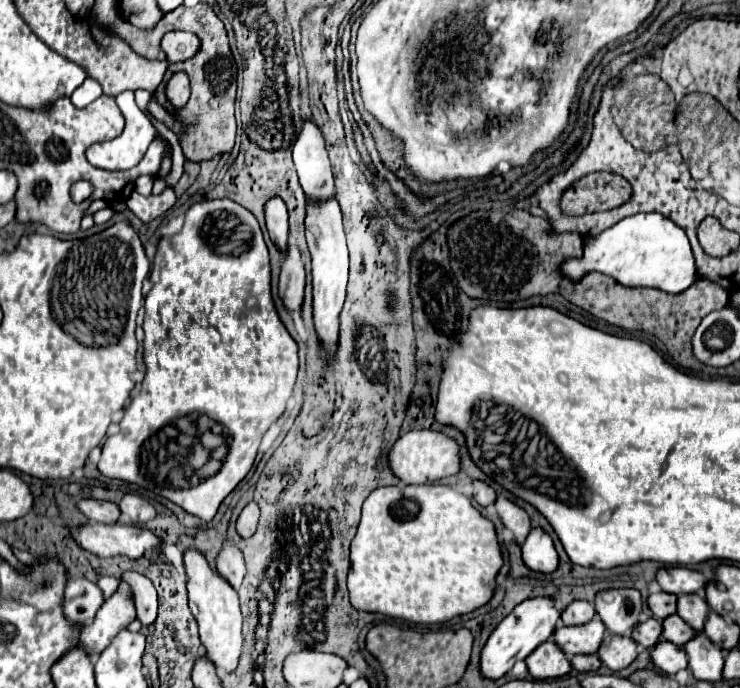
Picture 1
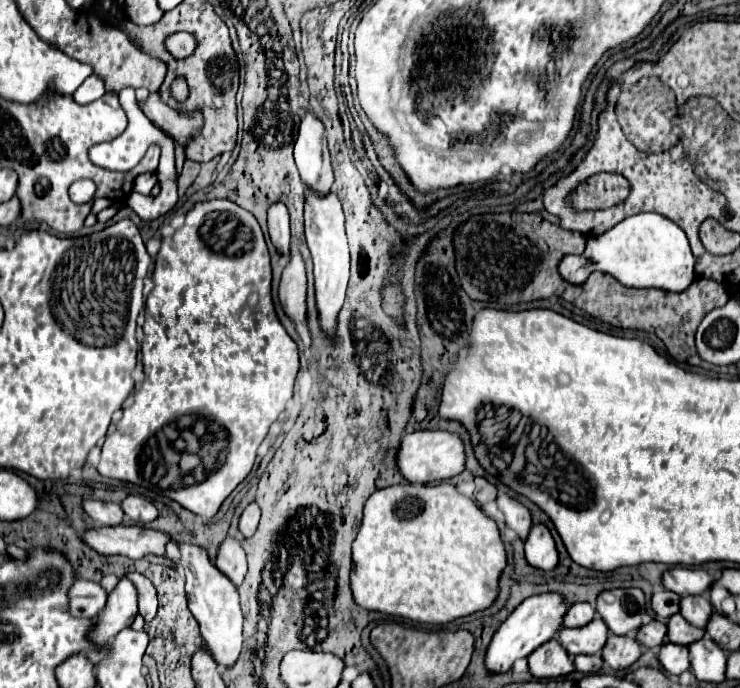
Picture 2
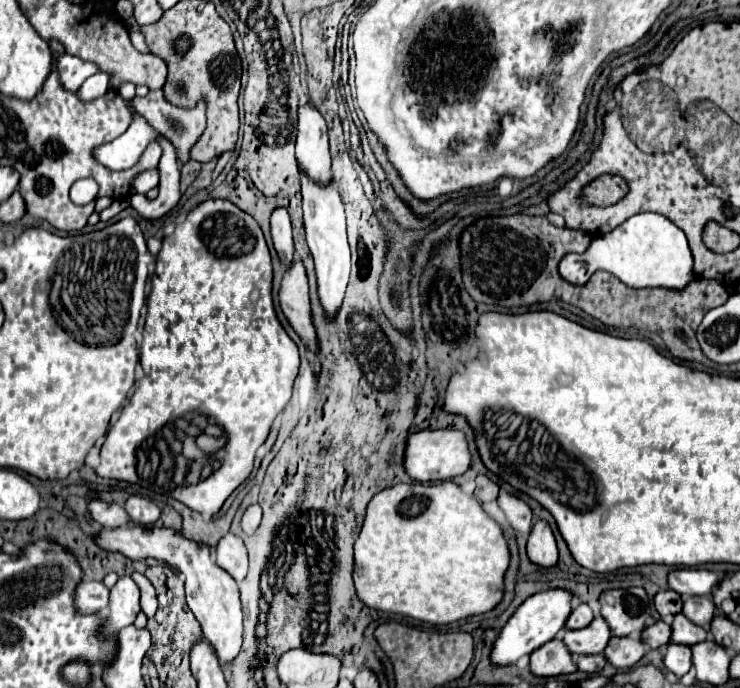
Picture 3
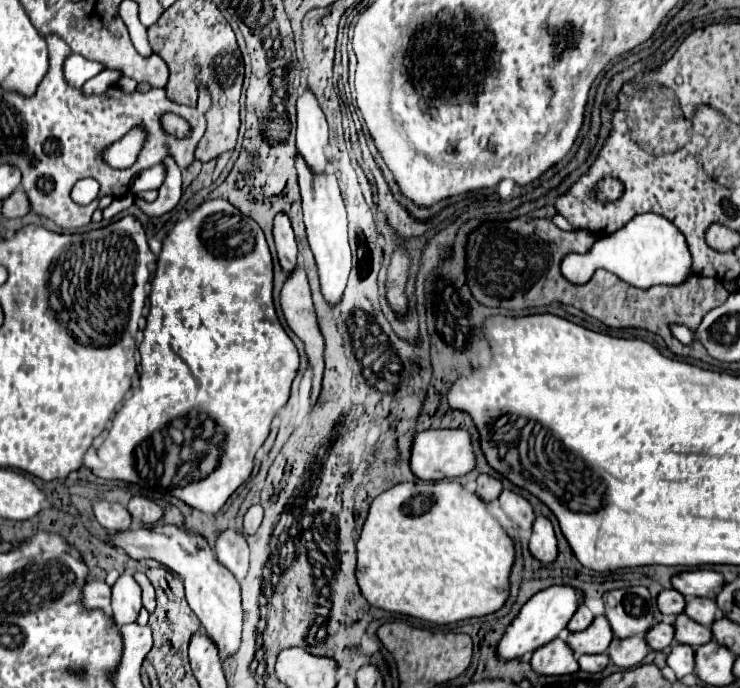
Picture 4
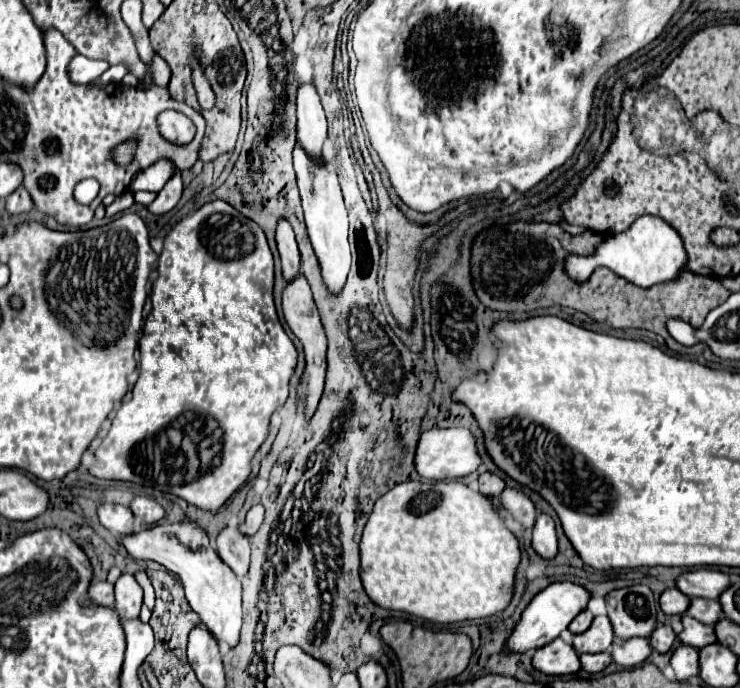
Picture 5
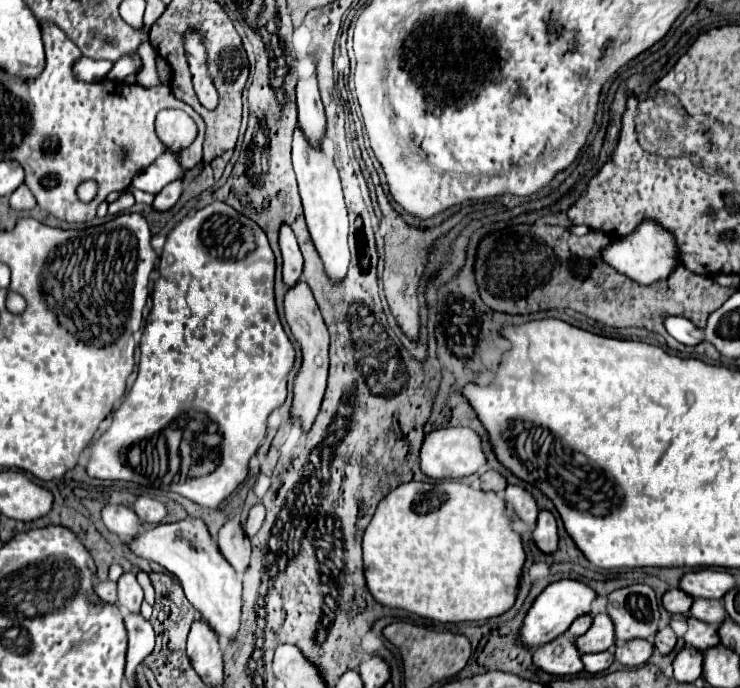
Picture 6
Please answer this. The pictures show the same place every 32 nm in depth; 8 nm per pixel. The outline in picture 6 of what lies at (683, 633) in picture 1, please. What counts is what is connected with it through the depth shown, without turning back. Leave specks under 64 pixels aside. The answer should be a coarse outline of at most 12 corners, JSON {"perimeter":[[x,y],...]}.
{"perimeter":[[688,618],[686,644],[704,652],[720,644],[718,628]]}

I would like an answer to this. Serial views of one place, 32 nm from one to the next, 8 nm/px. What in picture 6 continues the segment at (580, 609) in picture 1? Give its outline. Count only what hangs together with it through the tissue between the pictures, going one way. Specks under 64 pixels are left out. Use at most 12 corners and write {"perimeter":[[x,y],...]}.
{"perimeter":[[580,616],[568,632],[574,638],[588,632],[592,616]]}

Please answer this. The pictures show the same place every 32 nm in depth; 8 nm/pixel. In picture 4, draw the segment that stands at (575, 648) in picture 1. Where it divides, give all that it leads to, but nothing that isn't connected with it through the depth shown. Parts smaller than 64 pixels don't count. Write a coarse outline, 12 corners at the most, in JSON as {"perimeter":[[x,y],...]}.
{"perimeter":[[606,616],[570,634],[578,656],[606,652],[614,634]]}

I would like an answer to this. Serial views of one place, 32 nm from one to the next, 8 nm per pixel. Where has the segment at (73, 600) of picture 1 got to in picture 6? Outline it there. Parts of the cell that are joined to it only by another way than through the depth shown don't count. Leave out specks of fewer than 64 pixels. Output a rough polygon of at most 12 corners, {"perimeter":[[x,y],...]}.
{"perimeter":[[100,582],[94,592],[104,602],[116,602],[116,582]]}

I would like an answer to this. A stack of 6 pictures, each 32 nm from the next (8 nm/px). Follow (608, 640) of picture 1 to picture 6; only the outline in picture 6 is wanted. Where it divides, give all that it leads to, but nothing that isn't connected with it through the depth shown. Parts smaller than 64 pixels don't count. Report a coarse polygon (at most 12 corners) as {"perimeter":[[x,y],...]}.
{"perimeter":[[648,640],[616,644],[616,660],[644,666],[654,654]]}

